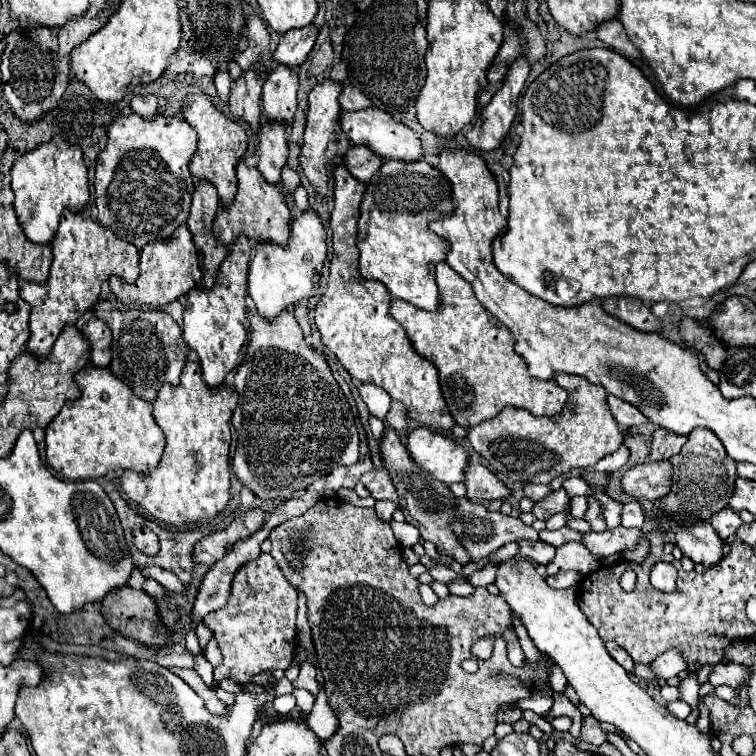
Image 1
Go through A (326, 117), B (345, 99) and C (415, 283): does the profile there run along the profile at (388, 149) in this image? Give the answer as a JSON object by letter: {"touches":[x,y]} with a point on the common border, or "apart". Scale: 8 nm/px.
{"A":{"touches":[342,129]},"B":{"touches":[356,109]},"C":{"touches":[405,159]}}

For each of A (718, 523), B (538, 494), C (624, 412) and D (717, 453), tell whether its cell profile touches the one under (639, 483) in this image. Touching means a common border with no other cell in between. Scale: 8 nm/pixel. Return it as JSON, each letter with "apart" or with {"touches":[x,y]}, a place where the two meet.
{"A":"apart","B":"apart","C":"apart","D":{"touches":[670,482]}}

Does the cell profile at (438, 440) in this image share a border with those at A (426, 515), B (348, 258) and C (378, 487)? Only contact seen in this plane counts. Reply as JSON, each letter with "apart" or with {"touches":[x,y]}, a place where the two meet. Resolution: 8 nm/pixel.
{"A":{"touches":[420,466]},"B":{"touches":[433,429]},"C":"apart"}

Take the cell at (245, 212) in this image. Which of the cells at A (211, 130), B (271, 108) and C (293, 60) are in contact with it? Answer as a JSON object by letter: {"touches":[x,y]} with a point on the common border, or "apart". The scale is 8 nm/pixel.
{"A":{"touches":[237,186]},"B":"apart","C":"apart"}

